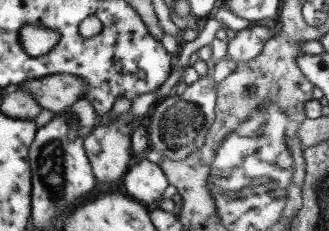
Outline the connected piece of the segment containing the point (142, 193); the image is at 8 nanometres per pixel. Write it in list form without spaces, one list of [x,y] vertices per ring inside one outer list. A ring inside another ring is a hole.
[[[144,159],[124,175],[123,189],[128,196],[151,207],[161,201],[170,181],[158,163]]]

